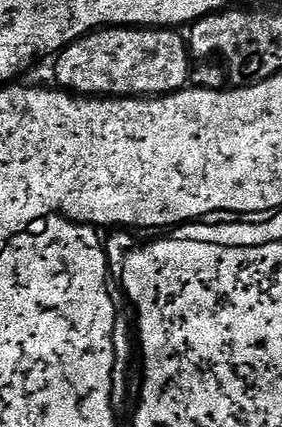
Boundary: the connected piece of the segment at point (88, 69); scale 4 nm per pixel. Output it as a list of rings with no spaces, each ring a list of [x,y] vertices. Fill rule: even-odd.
[[[107,27],[76,39],[57,54],[57,88],[87,97],[166,97],[187,88],[192,58],[188,41],[174,27]]]

